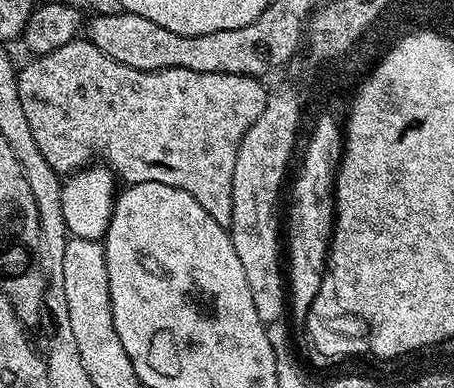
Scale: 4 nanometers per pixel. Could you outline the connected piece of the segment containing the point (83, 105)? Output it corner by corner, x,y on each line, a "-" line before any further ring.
76,39
56,51
35,56
17,70
17,75
20,107
24,107
32,139
36,139
40,155
48,159
48,167
69,175
104,159
119,182
164,183
188,191
216,223
229,226
234,210
232,171
236,171
236,155
248,127
260,119
260,111
266,106
268,89
259,78
187,69
136,71
136,67
116,63
112,55
104,55
88,39

